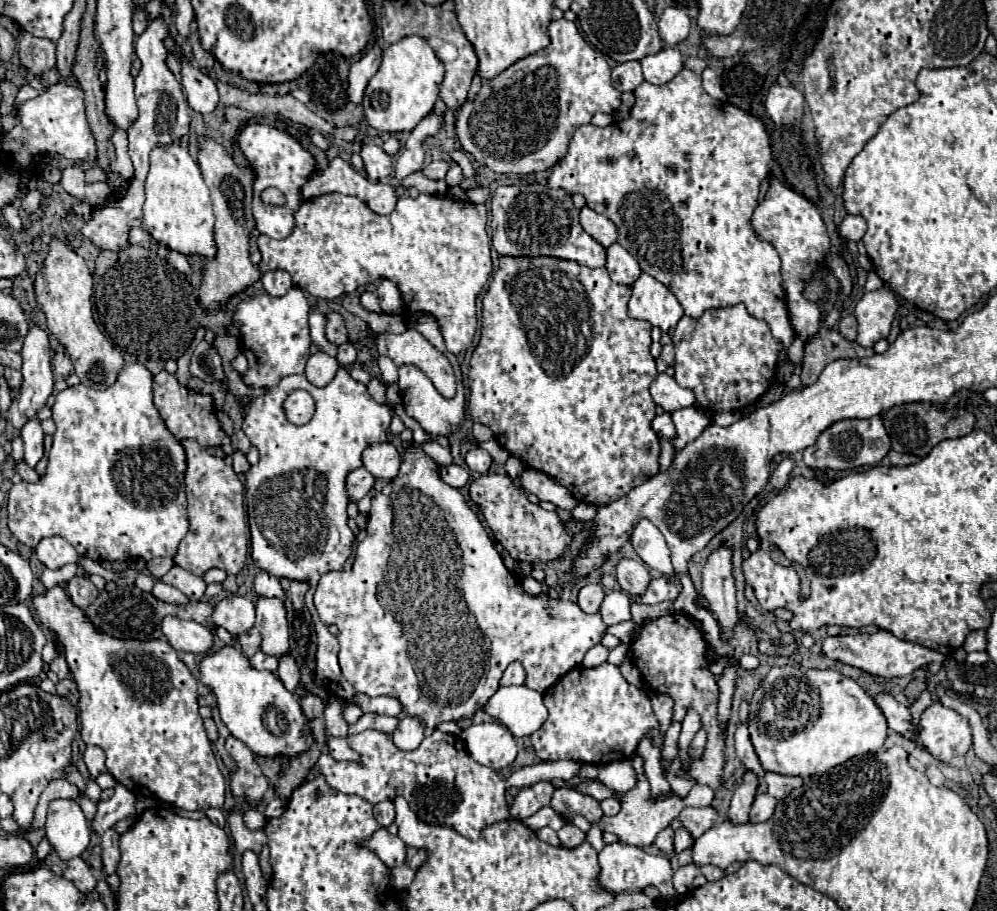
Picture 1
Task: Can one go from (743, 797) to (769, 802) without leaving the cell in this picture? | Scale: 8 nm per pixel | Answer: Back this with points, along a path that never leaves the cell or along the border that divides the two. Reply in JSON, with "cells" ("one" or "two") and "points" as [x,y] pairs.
{"cells":"two","points":[[749,822],[750,810],[753,801],[755,800],[755,795],[759,792],[759,789],[761,788]]}

